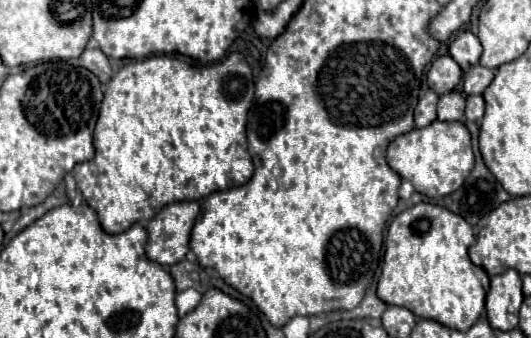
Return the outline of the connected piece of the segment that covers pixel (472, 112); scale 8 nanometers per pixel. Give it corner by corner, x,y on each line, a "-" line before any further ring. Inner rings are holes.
466,96
466,118
478,122
484,114
484,98
482,96

